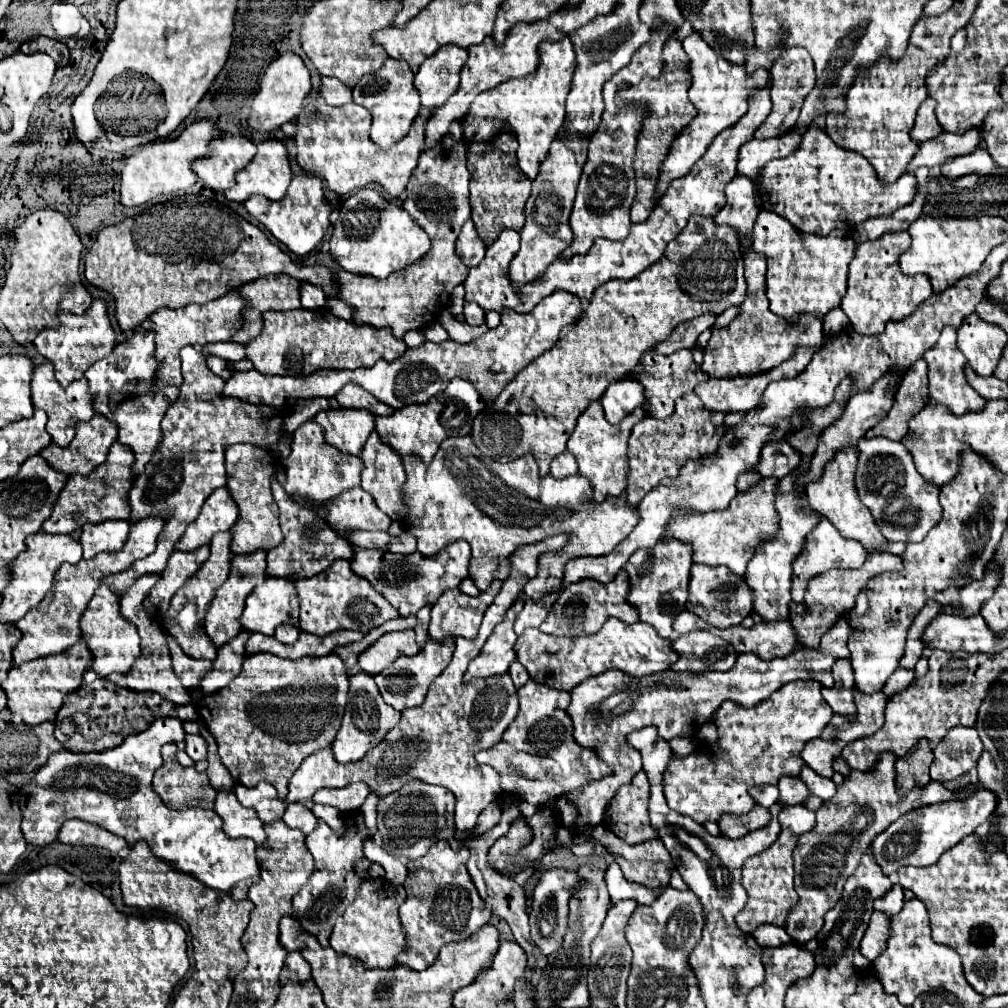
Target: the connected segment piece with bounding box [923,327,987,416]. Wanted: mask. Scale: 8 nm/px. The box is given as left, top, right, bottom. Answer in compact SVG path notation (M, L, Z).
M945 327L941 331L939 341L923 353L923 359L929 365L929 403L943 403L951 409L951 413L955 413L957 416L969 411L977 411L985 406L987 401L967 385L967 379L963 373L963 365L967 363L967 359L963 359L963 353L957 347L957 329L955 327Z

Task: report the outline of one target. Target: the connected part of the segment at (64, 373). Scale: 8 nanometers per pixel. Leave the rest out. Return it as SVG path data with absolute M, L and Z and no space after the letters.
M103 299L93 301L91 309L85 315L75 315L75 321L67 317L57 329L43 329L33 341L35 349L55 365L55 377L61 387L67 387L75 379L81 379L83 373L99 359L107 357L115 347L115 331L107 317L107 305Z

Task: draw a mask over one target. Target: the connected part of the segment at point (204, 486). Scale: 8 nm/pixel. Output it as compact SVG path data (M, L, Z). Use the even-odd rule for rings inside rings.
M187 345L181 349L179 357L183 373L183 383L179 385L179 399L171 403L161 421L163 439L155 449L151 461L147 463L147 471L143 471L143 475L137 475L135 483L127 491L131 507L127 523L137 523L139 519L155 515L165 521L165 527L159 535L157 549L147 559L135 561L129 571L123 571L119 575L107 575L103 579L103 583L119 597L123 597L133 585L133 581L141 575L161 573L165 569L171 551L175 551L175 539L179 539L187 523L191 523L199 515L201 505L211 495L211 491L223 487L223 451L235 443L269 447L279 441L283 431L283 411L275 411L275 407L255 407L239 399L219 397L219 391L223 389L225 381L217 375L211 375L201 351Z

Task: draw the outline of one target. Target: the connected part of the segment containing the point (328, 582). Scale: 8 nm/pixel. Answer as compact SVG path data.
M337 559L327 571L323 571L323 575L297 579L295 589L301 599L299 629L311 635L329 635L337 629L369 633L371 629L381 627L385 621L399 617L399 611L381 593L377 593L367 579L357 577L351 571L351 563L343 559Z

